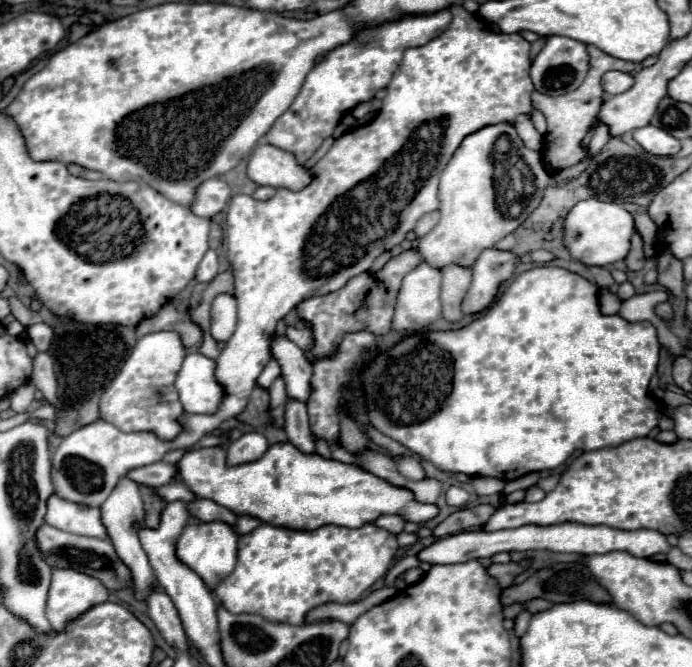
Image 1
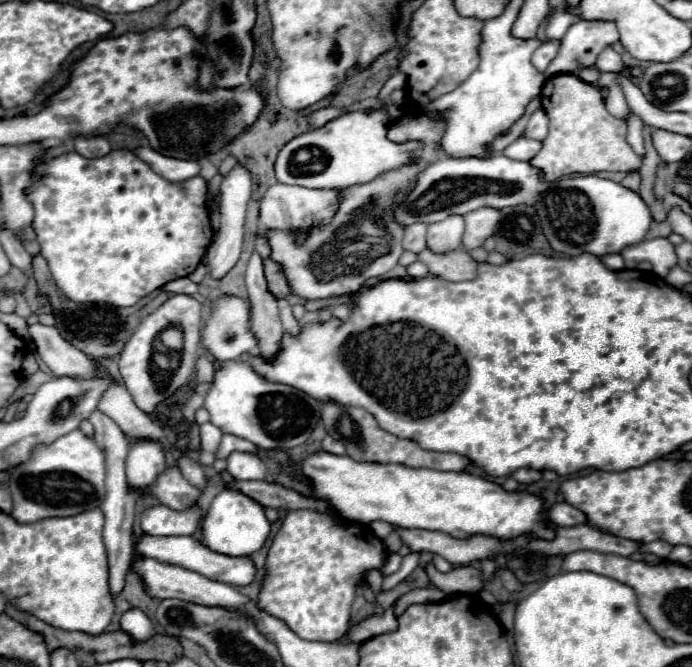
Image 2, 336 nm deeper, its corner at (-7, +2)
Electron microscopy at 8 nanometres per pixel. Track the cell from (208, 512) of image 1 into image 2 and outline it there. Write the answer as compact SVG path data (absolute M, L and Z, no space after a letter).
M177 467L165 469L157 481L151 487L151 493L167 507L175 509L175 511L185 511L189 507L193 507L197 503L197 499L201 497L201 491L197 487L193 487L189 481L185 481L185 477L179 473Z

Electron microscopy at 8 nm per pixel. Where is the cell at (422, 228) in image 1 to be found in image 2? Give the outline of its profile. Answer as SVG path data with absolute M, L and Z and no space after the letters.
M415 223L405 229L405 239L403 239L403 249L421 253L425 249L425 235L427 235L427 225L425 223Z

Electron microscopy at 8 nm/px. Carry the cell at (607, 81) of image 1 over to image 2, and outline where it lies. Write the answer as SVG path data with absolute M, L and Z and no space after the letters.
M607 47L607 49L599 55L595 67L597 67L599 71L603 71L603 73L623 73L623 71L625 71L625 65L623 65L621 55L615 53L611 47Z

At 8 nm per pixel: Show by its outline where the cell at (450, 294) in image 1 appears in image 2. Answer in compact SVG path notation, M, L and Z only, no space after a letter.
M483 207L465 215L465 235L463 235L463 249L471 251L481 247L495 231L501 221L501 213L491 207Z

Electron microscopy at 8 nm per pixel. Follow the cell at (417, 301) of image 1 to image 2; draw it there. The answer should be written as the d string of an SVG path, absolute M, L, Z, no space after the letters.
M451 215L427 227L427 249L433 253L449 253L461 247L465 221L461 215Z

